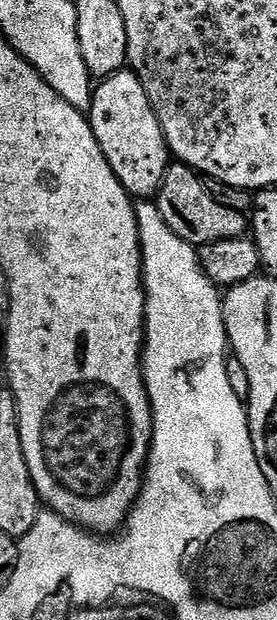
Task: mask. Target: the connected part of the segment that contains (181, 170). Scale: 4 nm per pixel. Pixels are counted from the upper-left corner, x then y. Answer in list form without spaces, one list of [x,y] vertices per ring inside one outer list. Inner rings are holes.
[[[179,161],[169,162],[166,177],[162,179],[160,191],[155,195],[154,202],[162,217],[166,217],[166,225],[170,225],[170,229],[174,229],[174,233],[178,233],[182,241],[192,244],[197,249],[204,243],[243,239],[250,227],[250,219],[245,212],[218,205],[218,201],[210,197],[201,176]]]

